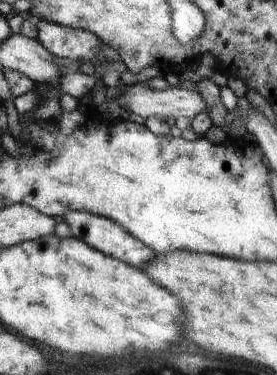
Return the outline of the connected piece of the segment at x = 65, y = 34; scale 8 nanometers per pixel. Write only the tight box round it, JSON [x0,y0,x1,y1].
[38,20,107,61]

